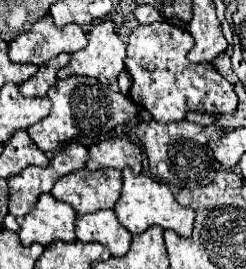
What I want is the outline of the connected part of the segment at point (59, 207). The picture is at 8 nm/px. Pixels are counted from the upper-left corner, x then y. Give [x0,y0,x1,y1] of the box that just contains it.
[21,193,75,245]

